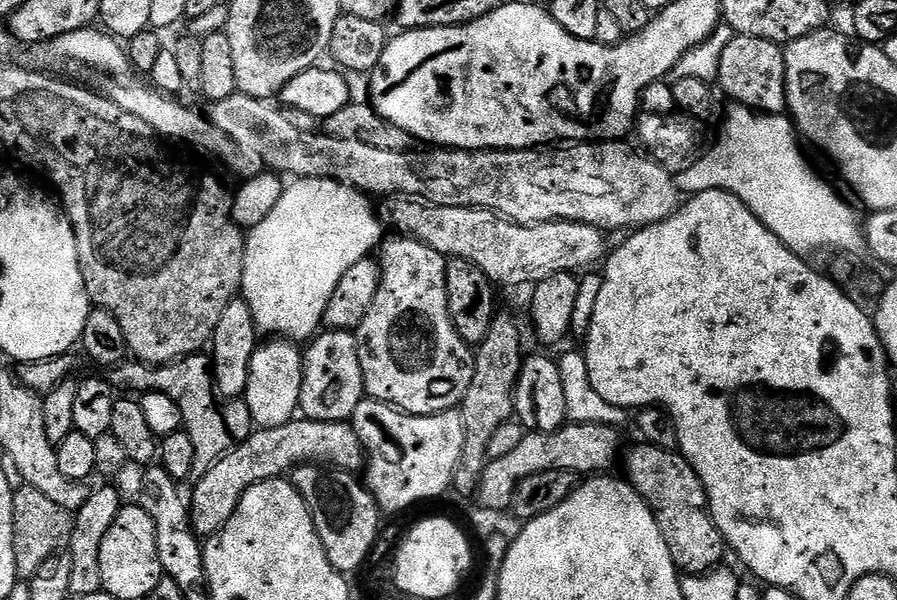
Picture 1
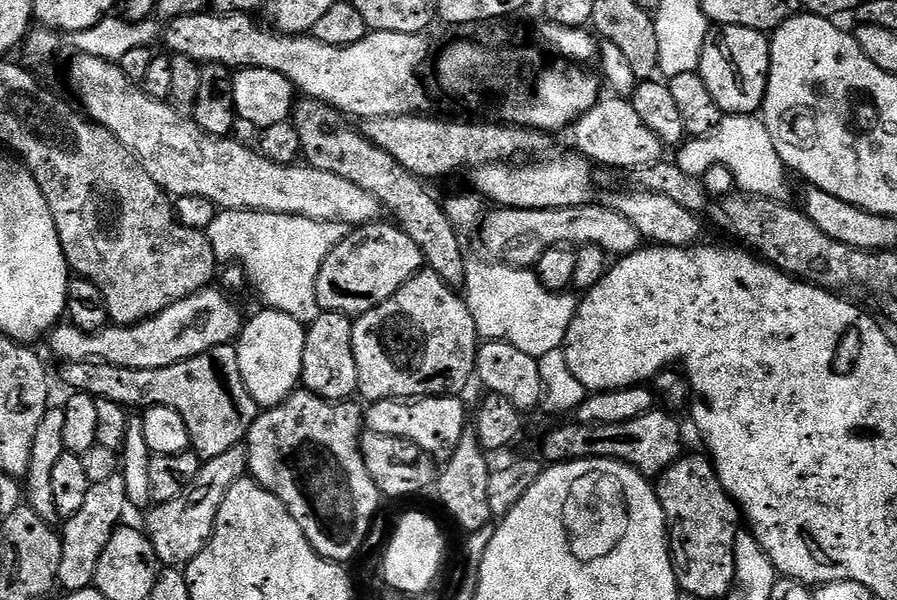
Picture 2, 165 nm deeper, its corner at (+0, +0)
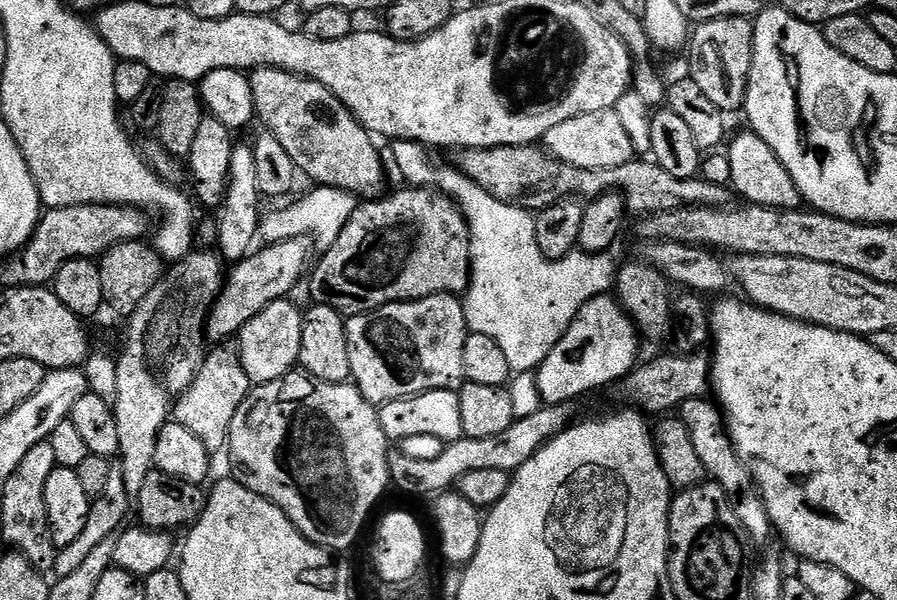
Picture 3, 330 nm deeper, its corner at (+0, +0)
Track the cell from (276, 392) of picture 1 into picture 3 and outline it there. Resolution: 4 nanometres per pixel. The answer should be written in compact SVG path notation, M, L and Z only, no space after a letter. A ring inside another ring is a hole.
M291 299L276 300L256 315L238 334L237 349L243 369L253 385L276 381L291 371L299 361L303 313Z

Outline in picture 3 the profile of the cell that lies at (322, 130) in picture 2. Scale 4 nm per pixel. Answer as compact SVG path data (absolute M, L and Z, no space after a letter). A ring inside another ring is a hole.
M253 68L248 76L250 90L256 107L255 119L260 128L273 135L279 145L290 154L301 173L316 180L317 185L351 192L357 198L376 198L381 195L386 169L379 152L372 143L374 137L356 120L348 108L322 82L314 82L309 76L299 76L281 68Z

